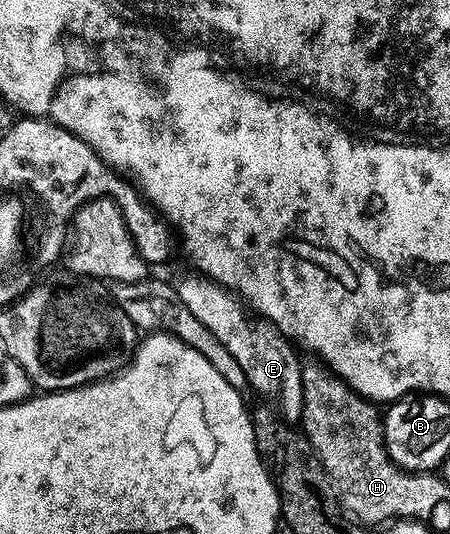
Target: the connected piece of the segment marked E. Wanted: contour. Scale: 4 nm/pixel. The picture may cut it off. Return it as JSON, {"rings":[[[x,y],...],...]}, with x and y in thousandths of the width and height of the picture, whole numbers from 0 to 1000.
{"rings":[[[429,515],[409,519],[387,536],[402,562],[398,567],[464,614],[493,644],[502,644],[504,657],[529,682],[538,682],[538,693],[547,697],[562,732],[609,742],[618,749],[613,757],[622,773],[640,788],[669,781],[676,772],[676,721],[669,708],[673,684],[651,655],[651,642],[611,609],[571,592],[513,541],[460,515]]]}

